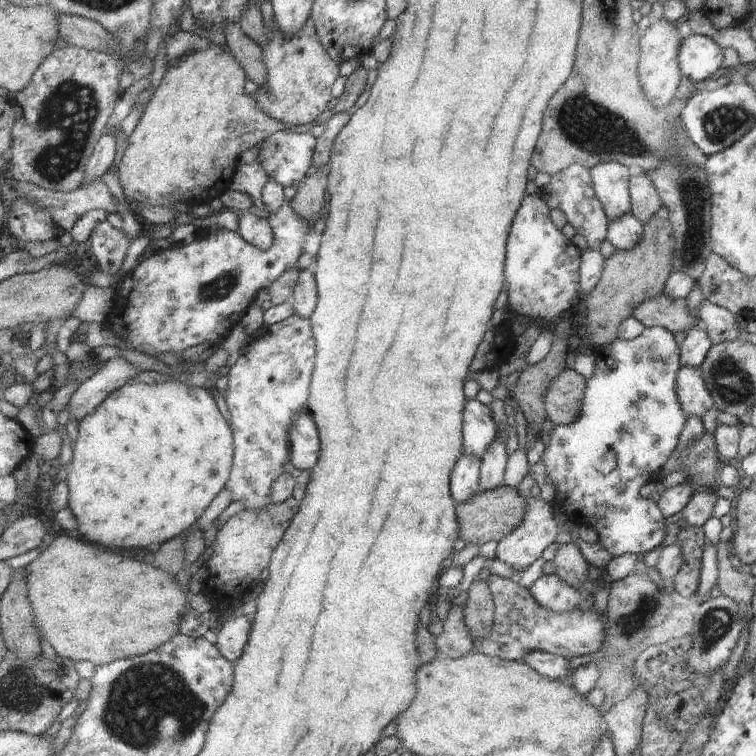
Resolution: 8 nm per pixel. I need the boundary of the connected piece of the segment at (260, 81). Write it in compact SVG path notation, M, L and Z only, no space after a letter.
M230 23L226 37L231 52L244 64L249 78L259 87L265 87L269 83L269 68L267 65L265 50L260 47L260 42L252 40L240 23Z

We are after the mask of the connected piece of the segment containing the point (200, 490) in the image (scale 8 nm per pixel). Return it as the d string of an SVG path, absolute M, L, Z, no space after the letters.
M161 377L140 379L115 390L106 399L106 402L101 404L98 410L95 410L93 415L87 416L83 420L78 442L70 454L69 505L79 522L79 532L84 538L88 538L99 545L104 545L109 549L124 548L124 550L134 550L134 548L157 549L173 538L185 535L206 514L206 511L213 505L214 499L230 484L233 466L235 465L235 432L230 423L224 418L222 410L218 408L218 402L214 400L214 396L206 388L189 385L183 377L175 382L165 382Z

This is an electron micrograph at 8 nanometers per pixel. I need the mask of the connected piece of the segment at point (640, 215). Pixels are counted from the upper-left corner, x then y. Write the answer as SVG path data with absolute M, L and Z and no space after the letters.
M648 174L629 178L629 195L632 197L632 214L646 224L662 208L661 197Z

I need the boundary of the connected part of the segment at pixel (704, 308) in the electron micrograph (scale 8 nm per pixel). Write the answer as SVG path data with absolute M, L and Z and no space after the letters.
M706 299L700 303L698 310L701 326L714 344L740 339L740 323L735 314Z

